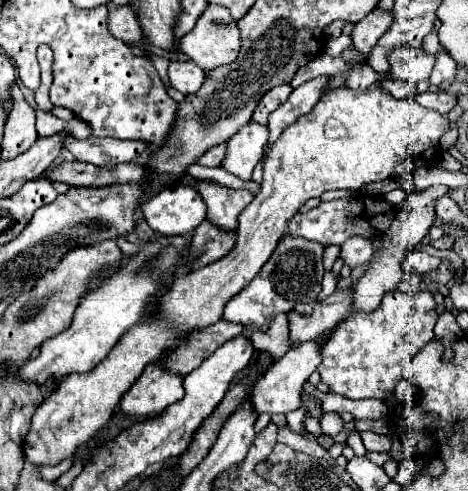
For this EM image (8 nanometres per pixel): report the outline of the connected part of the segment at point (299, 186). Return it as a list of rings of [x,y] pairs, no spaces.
[[[378,86],[364,92],[350,88],[334,90],[294,126],[284,130],[282,138],[266,150],[264,180],[258,196],[244,208],[238,224],[238,238],[232,254],[174,280],[166,298],[160,300],[156,316],[130,328],[112,352],[88,374],[70,374],[52,392],[32,416],[30,430],[22,438],[22,452],[30,464],[56,466],[74,456],[76,448],[86,444],[116,412],[122,394],[142,374],[148,362],[172,350],[180,336],[202,330],[222,320],[226,302],[236,296],[268,262],[280,238],[286,234],[290,218],[310,198],[326,190],[360,190],[366,184],[396,176],[396,170],[408,158],[420,158],[420,166],[434,160],[440,150],[440,136],[448,130],[448,118],[436,110],[420,106],[414,98],[396,100]]]

